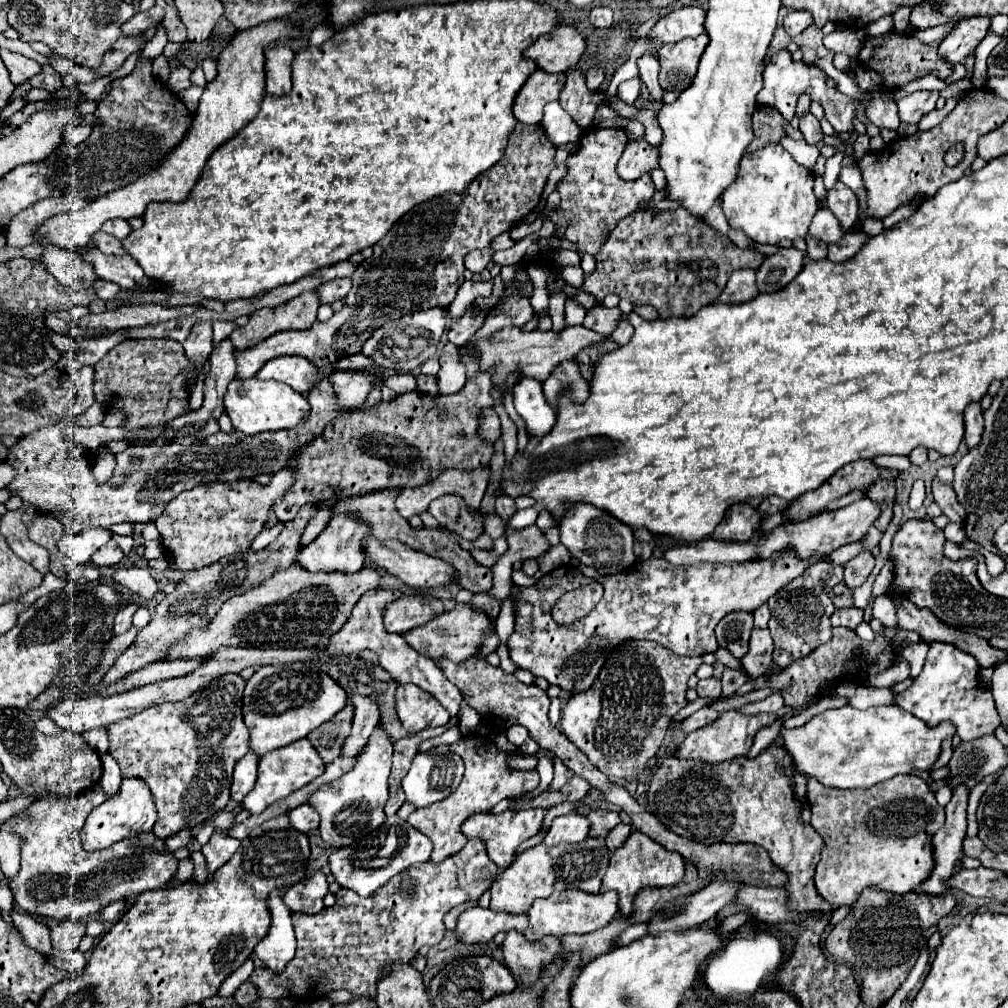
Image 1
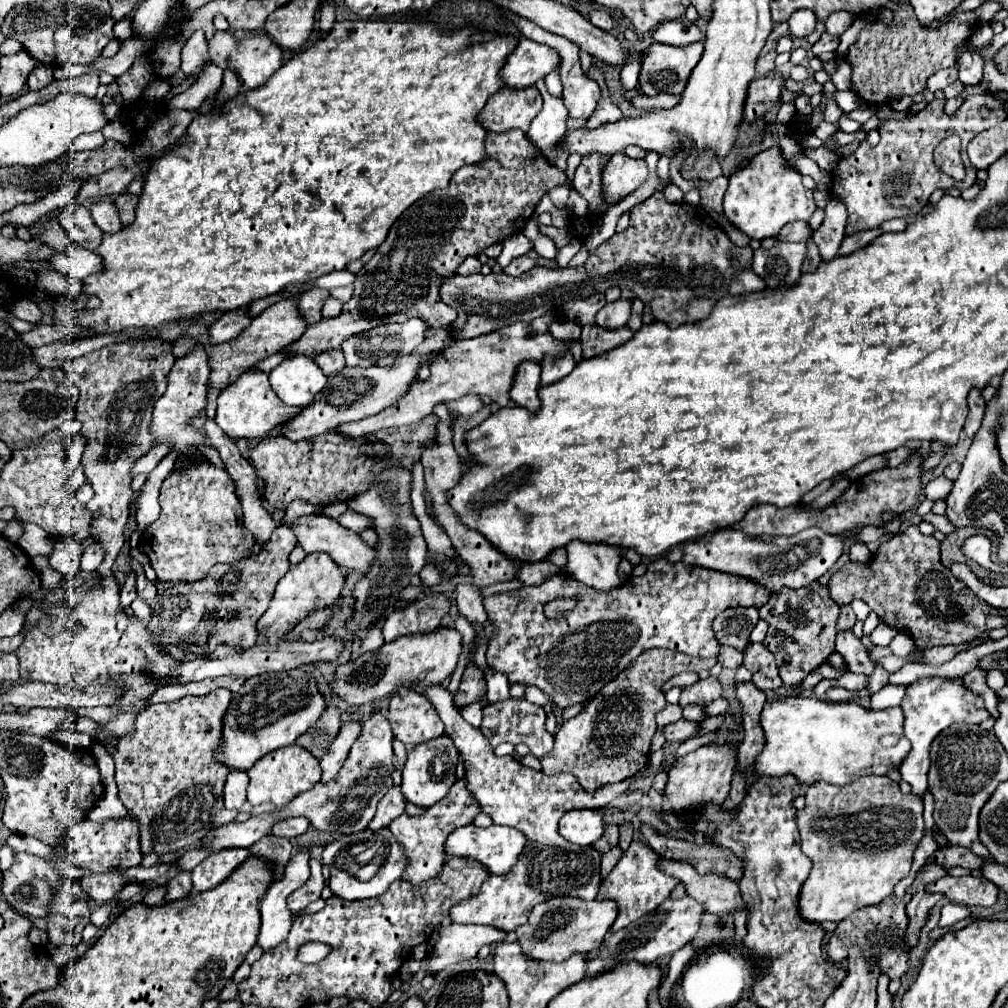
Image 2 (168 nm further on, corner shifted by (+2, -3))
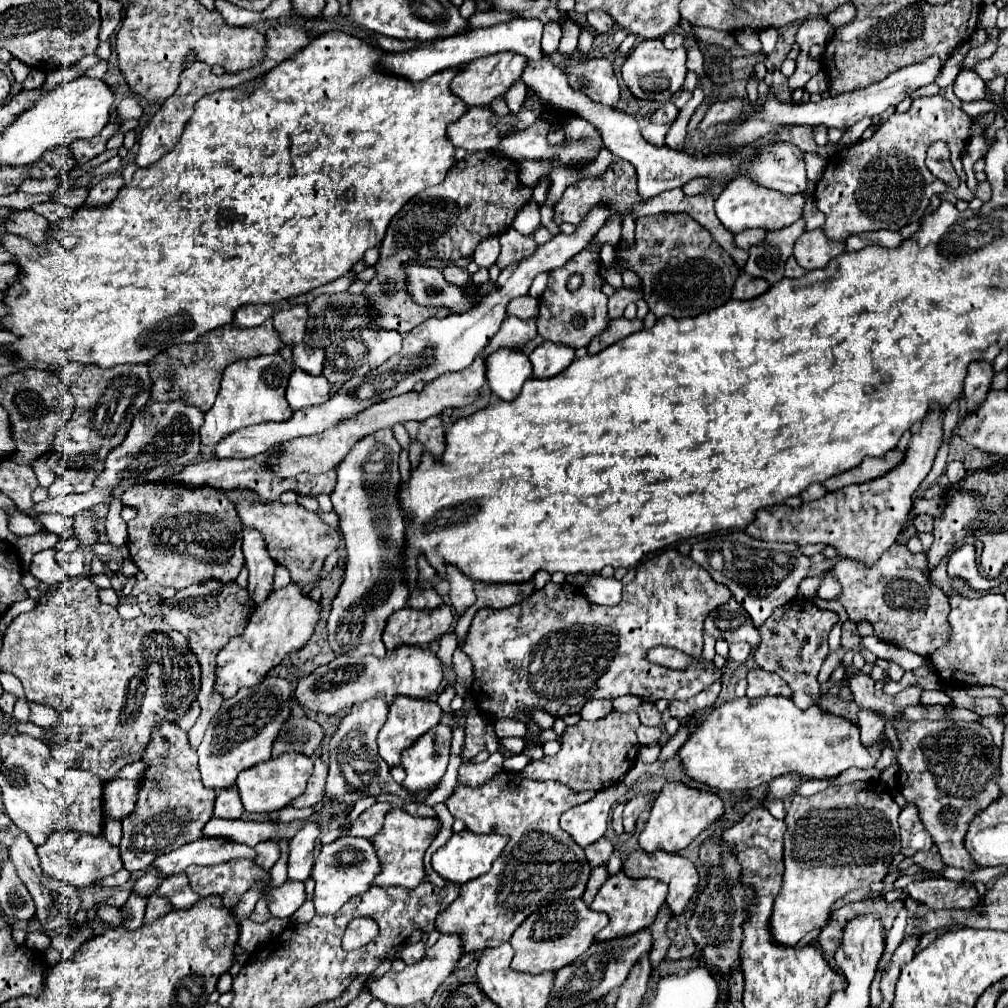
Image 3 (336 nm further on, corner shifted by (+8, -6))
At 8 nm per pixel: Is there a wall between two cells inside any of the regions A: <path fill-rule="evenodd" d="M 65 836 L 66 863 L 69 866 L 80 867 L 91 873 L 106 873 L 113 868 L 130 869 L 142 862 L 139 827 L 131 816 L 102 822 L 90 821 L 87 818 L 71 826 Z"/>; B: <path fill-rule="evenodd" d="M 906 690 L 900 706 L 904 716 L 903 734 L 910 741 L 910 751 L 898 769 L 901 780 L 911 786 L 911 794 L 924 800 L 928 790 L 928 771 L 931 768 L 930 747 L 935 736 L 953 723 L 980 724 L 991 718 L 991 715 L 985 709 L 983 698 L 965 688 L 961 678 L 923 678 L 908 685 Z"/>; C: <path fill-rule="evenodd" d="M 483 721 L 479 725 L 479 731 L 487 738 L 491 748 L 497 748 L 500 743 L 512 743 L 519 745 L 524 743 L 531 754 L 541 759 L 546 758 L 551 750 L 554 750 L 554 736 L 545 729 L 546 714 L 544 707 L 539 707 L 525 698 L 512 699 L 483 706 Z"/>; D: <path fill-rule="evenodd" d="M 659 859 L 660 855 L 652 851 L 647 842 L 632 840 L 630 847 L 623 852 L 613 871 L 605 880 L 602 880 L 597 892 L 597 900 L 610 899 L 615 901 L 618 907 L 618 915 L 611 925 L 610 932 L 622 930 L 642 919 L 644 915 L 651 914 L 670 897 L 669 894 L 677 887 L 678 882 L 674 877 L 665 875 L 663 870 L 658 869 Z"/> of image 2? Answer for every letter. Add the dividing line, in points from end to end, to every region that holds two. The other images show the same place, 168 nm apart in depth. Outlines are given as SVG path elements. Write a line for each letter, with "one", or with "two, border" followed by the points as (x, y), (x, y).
A: one
B: one
C: one
D: one

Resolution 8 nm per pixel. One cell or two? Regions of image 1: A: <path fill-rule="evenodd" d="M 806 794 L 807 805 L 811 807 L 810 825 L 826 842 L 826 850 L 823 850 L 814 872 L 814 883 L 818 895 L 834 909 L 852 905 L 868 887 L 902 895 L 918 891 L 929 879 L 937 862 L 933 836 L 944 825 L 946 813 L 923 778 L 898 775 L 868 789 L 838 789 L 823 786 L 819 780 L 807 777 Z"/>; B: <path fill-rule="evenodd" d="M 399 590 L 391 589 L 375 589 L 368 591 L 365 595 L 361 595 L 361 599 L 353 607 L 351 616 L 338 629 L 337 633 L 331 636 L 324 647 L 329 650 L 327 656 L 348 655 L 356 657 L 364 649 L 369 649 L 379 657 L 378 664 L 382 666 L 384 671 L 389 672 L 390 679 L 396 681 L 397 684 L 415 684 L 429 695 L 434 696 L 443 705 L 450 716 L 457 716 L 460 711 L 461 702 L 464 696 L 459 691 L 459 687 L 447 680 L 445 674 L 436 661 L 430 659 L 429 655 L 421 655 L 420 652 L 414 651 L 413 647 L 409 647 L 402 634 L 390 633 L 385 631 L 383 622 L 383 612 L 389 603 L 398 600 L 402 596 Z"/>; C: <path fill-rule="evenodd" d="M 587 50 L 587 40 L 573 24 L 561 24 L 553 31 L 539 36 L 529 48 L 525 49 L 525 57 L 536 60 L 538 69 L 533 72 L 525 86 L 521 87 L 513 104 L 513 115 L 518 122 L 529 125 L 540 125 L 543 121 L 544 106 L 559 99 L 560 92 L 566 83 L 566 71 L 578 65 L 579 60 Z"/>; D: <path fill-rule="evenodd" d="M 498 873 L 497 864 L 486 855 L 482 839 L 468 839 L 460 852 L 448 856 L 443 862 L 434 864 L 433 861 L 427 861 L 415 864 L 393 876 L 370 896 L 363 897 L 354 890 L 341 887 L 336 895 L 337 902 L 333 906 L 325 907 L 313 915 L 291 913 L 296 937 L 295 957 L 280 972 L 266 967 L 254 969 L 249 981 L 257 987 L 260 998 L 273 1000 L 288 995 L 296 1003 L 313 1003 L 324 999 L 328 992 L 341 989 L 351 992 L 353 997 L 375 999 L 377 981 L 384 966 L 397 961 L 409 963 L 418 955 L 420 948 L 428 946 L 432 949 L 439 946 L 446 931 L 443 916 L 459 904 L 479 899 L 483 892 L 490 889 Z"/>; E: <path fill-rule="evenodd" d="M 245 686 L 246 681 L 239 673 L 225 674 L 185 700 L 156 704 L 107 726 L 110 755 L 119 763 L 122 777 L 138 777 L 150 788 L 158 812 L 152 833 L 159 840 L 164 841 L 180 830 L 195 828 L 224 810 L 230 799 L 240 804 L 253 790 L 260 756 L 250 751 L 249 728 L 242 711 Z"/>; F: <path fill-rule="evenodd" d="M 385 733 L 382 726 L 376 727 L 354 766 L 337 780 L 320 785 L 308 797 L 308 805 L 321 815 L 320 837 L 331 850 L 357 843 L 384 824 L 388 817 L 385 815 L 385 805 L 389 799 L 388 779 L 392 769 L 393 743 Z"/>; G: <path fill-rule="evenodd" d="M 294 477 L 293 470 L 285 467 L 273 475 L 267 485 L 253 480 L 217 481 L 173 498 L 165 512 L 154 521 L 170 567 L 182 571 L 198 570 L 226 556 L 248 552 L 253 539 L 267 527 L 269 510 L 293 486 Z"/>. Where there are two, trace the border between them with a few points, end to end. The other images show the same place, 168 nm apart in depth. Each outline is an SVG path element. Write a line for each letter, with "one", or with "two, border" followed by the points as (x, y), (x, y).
A: one
B: one
C: two, border (538, 69), (552, 72), (565, 73)
D: one
E: two, border (250, 751), (234, 766), (230, 784), (231, 798)
F: one
G: one

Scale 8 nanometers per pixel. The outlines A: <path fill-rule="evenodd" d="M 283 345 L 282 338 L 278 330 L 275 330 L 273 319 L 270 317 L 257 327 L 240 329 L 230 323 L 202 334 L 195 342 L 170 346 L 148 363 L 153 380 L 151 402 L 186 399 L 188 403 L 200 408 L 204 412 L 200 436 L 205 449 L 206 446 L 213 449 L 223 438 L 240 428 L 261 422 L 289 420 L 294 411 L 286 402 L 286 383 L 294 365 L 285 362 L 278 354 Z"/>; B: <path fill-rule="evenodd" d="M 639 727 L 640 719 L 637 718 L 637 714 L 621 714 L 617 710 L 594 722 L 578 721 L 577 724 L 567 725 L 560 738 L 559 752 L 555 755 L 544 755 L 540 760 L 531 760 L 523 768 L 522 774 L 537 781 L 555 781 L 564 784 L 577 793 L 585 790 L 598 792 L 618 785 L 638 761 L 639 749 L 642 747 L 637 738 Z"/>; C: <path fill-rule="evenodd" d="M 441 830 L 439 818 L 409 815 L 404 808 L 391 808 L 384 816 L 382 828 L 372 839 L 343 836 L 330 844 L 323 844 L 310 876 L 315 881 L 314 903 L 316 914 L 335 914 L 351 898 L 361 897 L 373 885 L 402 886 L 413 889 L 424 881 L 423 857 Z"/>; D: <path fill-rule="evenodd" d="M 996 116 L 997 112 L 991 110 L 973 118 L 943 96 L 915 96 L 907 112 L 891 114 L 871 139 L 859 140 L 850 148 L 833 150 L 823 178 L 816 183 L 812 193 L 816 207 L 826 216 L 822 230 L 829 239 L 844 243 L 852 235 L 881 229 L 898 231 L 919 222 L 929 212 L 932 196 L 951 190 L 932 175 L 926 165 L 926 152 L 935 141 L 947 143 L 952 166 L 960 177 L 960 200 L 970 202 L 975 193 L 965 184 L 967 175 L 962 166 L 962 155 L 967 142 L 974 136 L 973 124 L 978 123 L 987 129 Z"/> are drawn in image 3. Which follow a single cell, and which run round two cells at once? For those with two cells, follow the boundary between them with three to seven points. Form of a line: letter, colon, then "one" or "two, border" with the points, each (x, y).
A: two, border (277, 353), (256, 355), (233, 361), (223, 371), (214, 401), (204, 412)
B: one
C: two, border (372, 839), (371, 843), (376, 849), (381, 866), (379, 873), (373, 880), (374, 884)
D: one

